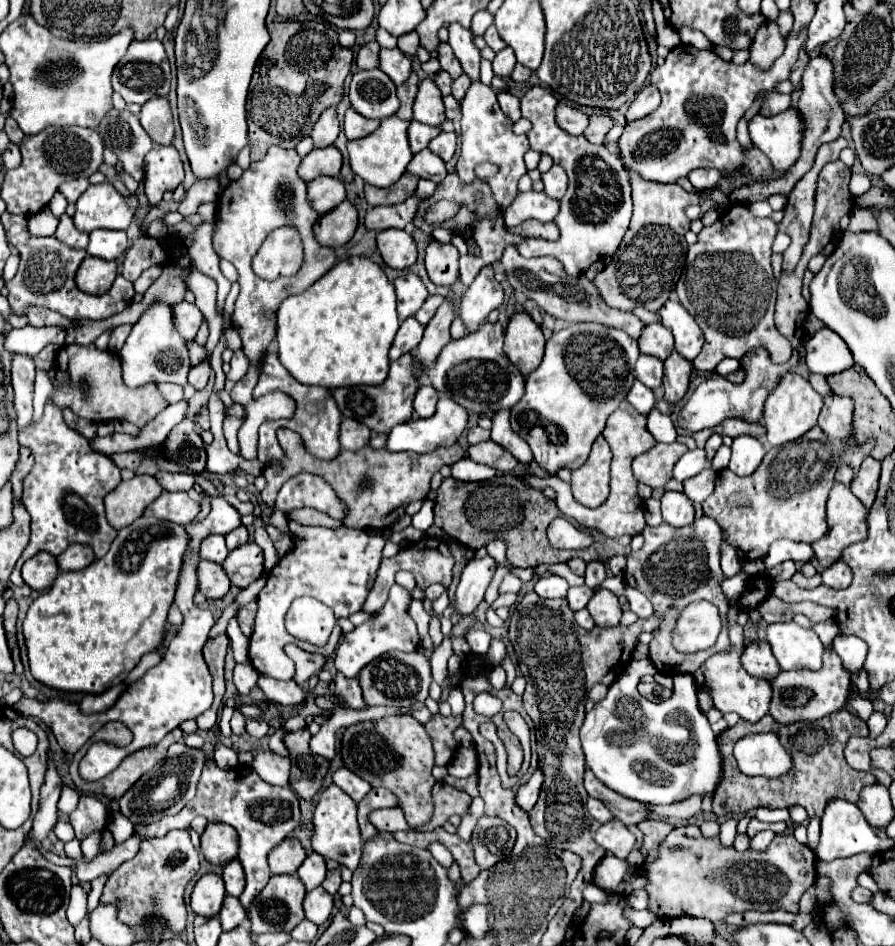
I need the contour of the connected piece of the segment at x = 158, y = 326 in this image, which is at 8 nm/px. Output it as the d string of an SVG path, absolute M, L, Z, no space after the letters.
M154 302L150 304L138 322L132 326L130 336L126 344L122 346L120 360L122 360L122 374L124 382L132 388L142 384L160 384L160 382L174 382L184 386L186 376L190 370L190 356L186 348L186 340L180 336L180 332L174 328L174 312L172 304L166 302Z

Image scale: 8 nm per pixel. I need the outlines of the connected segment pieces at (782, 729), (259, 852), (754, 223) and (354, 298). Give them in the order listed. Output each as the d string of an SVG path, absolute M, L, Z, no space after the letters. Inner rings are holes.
M848 710L832 712L814 722L794 722L794 724L778 724L772 716L764 716L758 724L750 724L740 720L736 726L724 730L718 736L718 748L722 754L722 780L714 792L714 814L728 816L728 814L746 814L760 806L764 808L790 808L800 804L808 810L810 818L822 816L824 806L832 798L844 798L850 802L858 802L860 790L868 784L874 784L874 776L868 772L858 772L848 766L844 760L844 748L848 738L852 736L866 736L868 726L858 716L850 714ZM754 732L774 732L780 736L780 742L786 746L786 752L794 758L794 770L784 774L782 778L750 778L740 772L736 766L732 748L736 740L746 734Z
M208 760L202 772L202 778L198 782L196 796L178 814L166 816L148 826L136 826L136 830L144 838L164 836L174 828L188 828L194 816L200 816L200 814L206 816L208 822L226 822L236 828L240 836L240 848L236 858L240 860L246 872L246 888L240 894L240 902L246 910L250 910L254 896L262 892L262 888L268 884L268 878L270 878L270 868L266 862L268 852L276 844L280 844L294 828L300 826L300 802L296 792L292 788L272 786L264 782L250 766L236 766L230 770L222 770L216 766L214 760Z
M732 204L728 210L720 214L720 218L712 226L704 226L698 234L698 242L688 248L686 268L678 280L676 294L680 298L680 304L696 318L700 330L706 336L702 352L692 362L694 366L700 366L700 358L720 358L720 360L742 358L752 348L766 348L776 364L784 364L790 358L792 346L774 326L776 278L772 276L770 254L776 232L778 226L772 222L772 218L754 218L748 206Z
M352 256L338 262L306 292L280 304L278 357L296 380L308 386L378 386L388 376L388 350L398 326L394 286L378 264Z

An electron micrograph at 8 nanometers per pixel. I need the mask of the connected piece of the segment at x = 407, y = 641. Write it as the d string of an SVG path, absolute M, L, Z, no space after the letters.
M394 584L390 588L390 596L388 596L386 604L364 624L356 626L352 632L342 636L342 642L336 648L336 670L348 678L354 678L368 662L372 662L374 658L378 658L384 652L390 652L390 650L414 652L420 646L420 636L418 636L412 616L408 614L410 602L412 602L410 592L406 588Z

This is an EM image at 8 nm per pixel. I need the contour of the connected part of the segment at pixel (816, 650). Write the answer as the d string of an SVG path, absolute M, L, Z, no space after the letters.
M796 622L770 624L766 630L766 642L772 646L782 670L818 670L822 666L824 646L818 634Z

